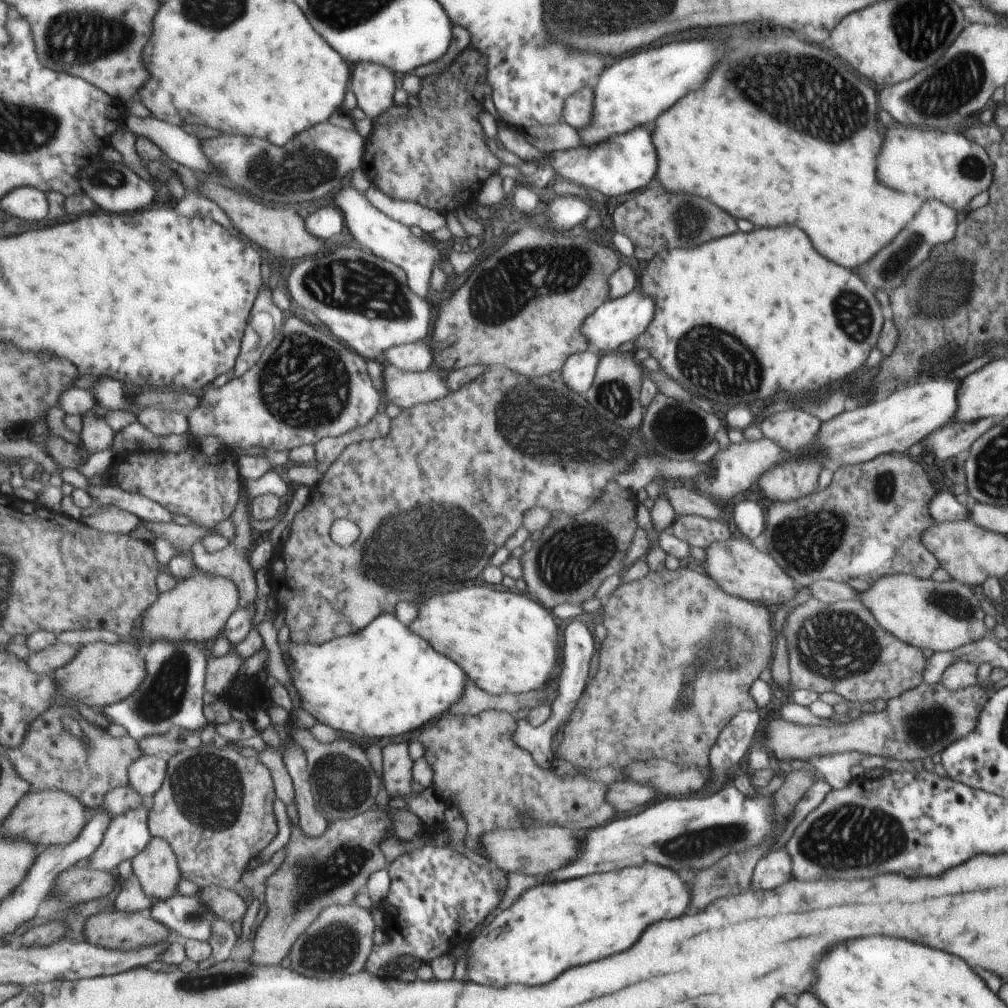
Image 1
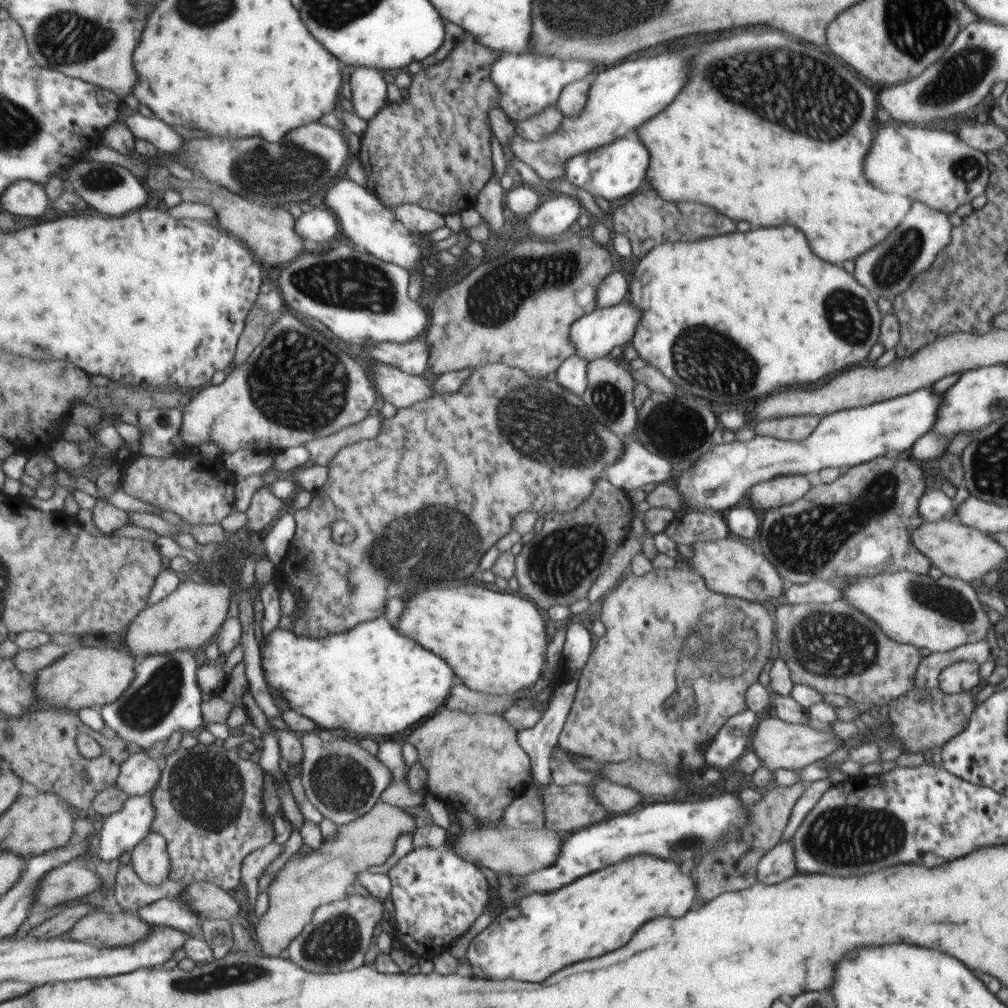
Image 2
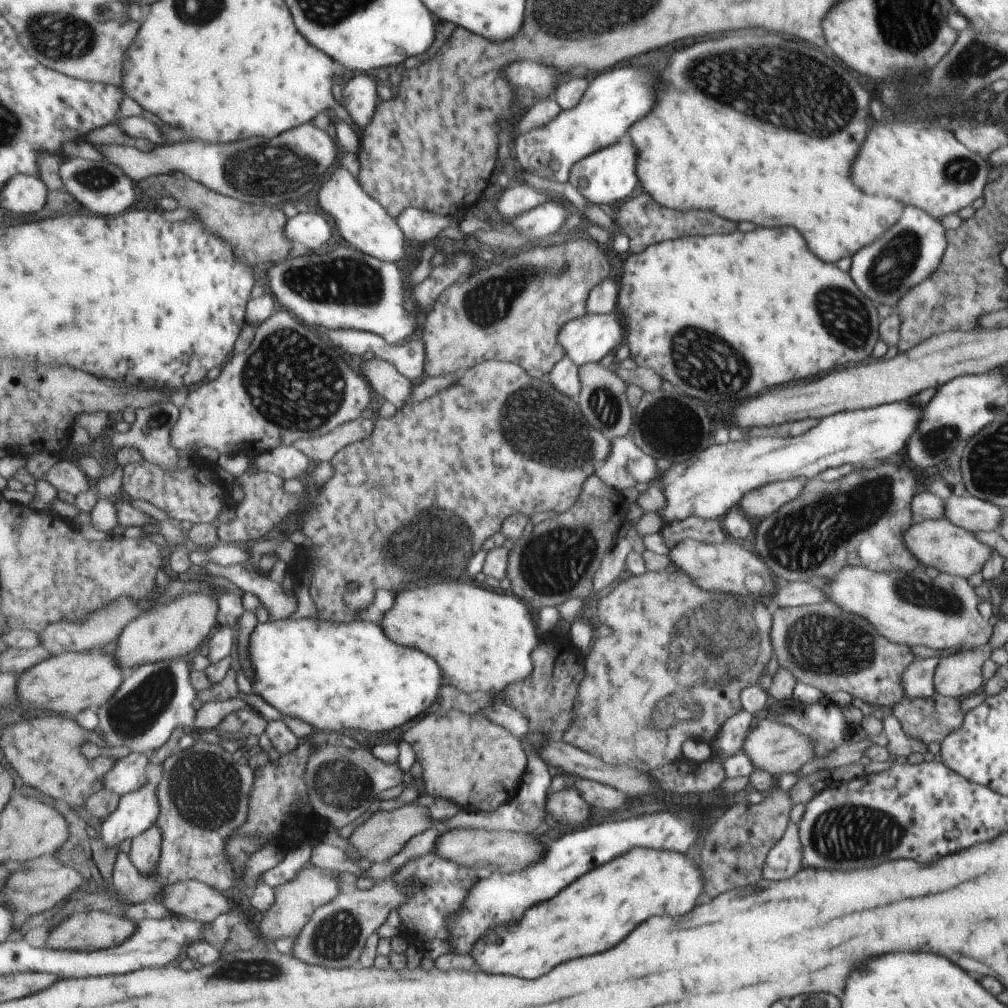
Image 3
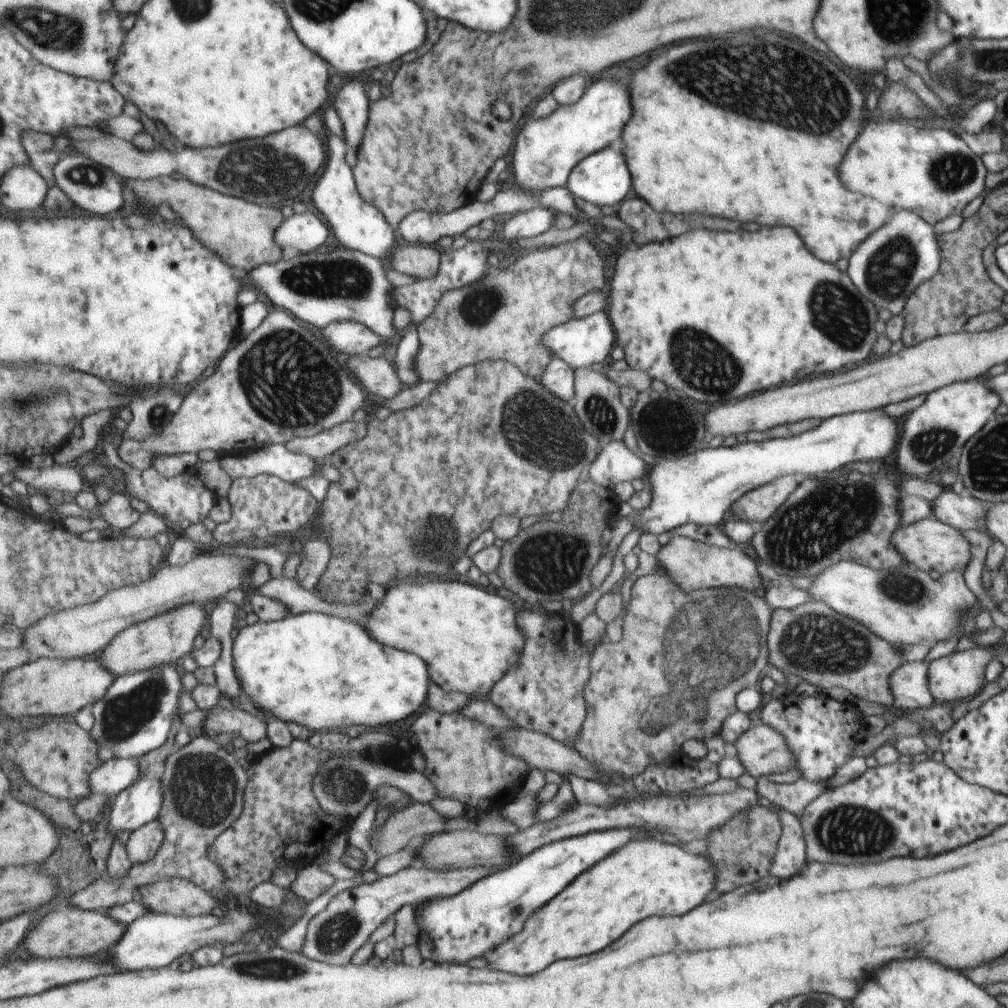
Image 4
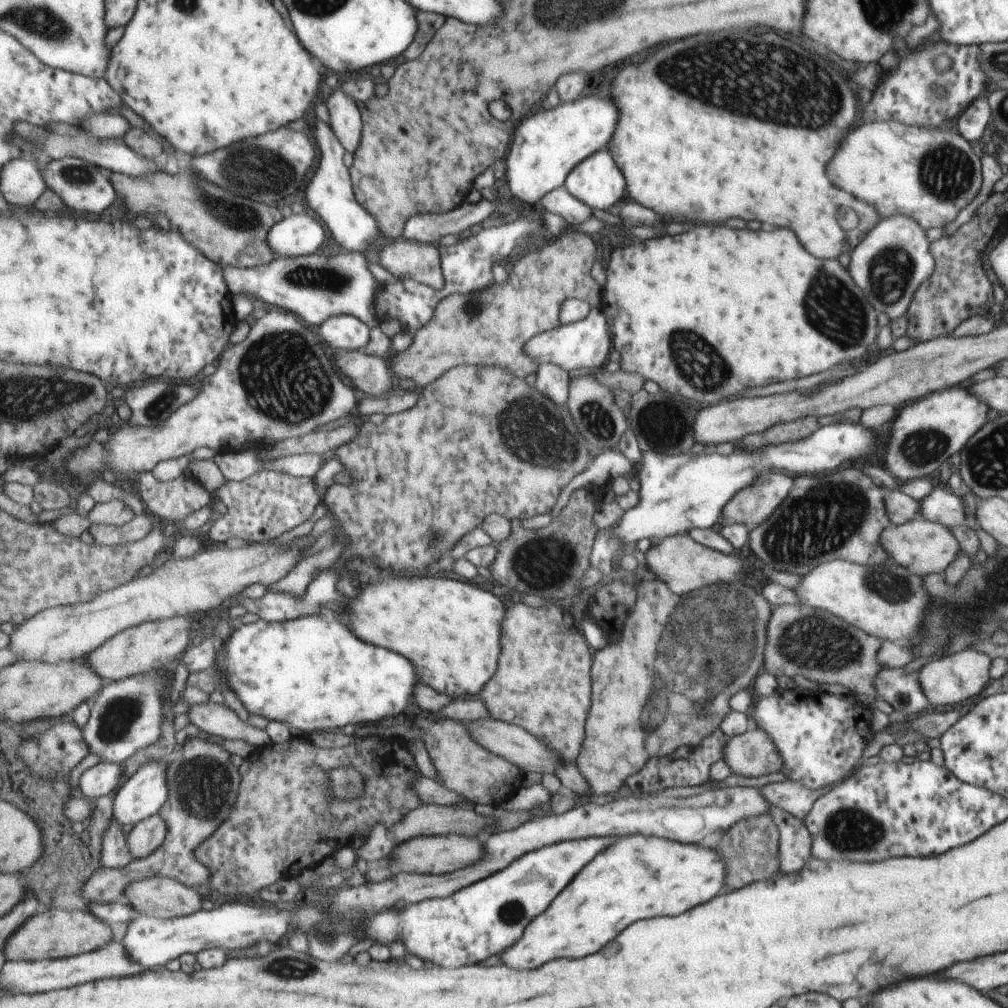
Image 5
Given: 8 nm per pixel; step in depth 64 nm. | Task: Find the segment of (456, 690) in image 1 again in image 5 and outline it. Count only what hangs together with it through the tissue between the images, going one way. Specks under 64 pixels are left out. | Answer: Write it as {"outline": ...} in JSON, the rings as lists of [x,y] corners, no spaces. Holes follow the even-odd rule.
{"outline":[[[331,610],[316,616],[304,616],[286,622],[268,622],[260,619],[243,624],[232,631],[232,636],[218,654],[219,670],[228,678],[227,686],[246,707],[249,714],[264,716],[269,721],[282,721],[307,735],[322,731],[340,731],[348,724],[371,724],[382,718],[396,718],[409,713],[412,692],[418,676],[416,668],[402,654],[378,648],[360,640]]]}

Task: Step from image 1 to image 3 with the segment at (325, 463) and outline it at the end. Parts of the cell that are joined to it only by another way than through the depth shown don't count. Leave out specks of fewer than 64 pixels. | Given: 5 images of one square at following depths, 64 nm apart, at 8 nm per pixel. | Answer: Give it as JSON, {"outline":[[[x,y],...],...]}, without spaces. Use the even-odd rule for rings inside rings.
{"outline":[[[368,416],[362,420],[352,420],[326,436],[299,440],[293,446],[300,448],[312,460],[328,462],[349,444],[367,439],[373,430],[374,421]]]}

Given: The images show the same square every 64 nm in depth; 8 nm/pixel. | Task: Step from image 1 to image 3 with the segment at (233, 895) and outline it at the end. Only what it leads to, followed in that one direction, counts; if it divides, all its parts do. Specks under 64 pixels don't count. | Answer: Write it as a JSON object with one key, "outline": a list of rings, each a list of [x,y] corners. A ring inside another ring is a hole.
{"outline":[[[194,880],[167,885],[158,902],[164,902],[179,917],[200,922],[213,923],[220,914],[233,914],[232,902],[221,890]]]}

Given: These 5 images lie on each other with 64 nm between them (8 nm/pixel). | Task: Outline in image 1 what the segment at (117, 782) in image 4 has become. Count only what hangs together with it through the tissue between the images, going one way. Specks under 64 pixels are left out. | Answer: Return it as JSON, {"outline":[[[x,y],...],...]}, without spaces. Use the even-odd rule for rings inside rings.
{"outline":[[[159,755],[142,756],[130,768],[130,787],[142,796],[152,799],[164,786],[170,770],[169,757]]]}

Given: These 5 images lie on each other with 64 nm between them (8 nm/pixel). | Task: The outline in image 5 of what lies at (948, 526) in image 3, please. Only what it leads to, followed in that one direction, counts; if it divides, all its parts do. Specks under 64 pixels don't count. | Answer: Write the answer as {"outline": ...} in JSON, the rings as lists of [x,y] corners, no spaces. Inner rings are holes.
{"outline":[[[919,514],[910,522],[891,525],[880,536],[882,548],[888,552],[891,562],[910,570],[916,576],[924,577],[931,572],[944,573],[950,562],[954,562],[960,554],[961,546],[947,526],[924,520]]]}

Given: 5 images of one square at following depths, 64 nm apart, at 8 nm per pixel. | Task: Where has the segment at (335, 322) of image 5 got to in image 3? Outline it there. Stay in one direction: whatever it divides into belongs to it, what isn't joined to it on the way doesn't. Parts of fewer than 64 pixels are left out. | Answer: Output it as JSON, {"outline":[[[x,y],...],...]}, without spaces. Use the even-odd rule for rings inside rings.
{"outline":[[[334,332],[334,340],[354,356],[372,355],[388,360],[408,380],[419,382],[424,378],[424,343],[420,338],[410,338],[402,344],[388,344],[381,336],[372,332]]]}

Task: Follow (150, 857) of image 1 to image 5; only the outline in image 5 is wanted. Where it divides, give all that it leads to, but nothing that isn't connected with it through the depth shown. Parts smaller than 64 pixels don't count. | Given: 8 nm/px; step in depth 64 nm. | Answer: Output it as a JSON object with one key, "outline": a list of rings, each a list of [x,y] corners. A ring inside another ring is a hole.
{"outline":[[[161,813],[137,824],[129,835],[129,844],[136,859],[148,858],[164,844],[168,822]]]}

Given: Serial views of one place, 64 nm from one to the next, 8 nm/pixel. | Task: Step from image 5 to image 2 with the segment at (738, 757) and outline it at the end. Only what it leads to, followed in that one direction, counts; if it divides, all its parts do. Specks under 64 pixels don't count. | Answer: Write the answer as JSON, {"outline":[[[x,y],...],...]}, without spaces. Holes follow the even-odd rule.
{"outline":[[[773,715],[760,722],[749,745],[754,750],[754,754],[762,760],[762,767],[768,768],[770,772],[775,772],[780,768],[798,772],[809,764],[830,756],[836,748],[845,744],[842,742],[842,738],[838,734],[834,734],[832,730],[818,732],[818,730],[808,728],[806,725],[788,724]]]}

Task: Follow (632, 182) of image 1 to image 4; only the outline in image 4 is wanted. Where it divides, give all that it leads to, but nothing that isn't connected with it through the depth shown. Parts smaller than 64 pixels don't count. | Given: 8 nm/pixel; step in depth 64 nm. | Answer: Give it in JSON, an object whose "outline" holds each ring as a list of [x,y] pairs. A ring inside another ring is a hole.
{"outline":[[[613,145],[587,156],[575,167],[568,179],[568,190],[576,198],[594,206],[614,206],[632,194],[632,176],[622,152],[622,145]]]}

